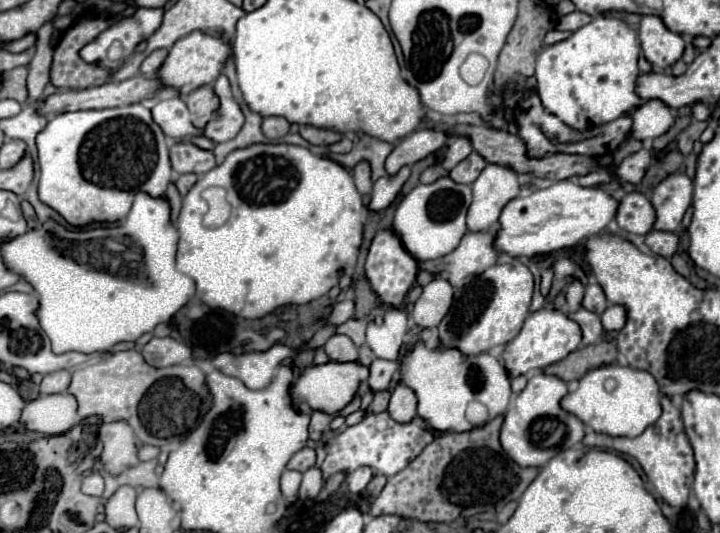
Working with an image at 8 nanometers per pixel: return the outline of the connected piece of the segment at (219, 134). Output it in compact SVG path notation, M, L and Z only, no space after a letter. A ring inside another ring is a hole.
M220 75L214 85L212 85L220 105L214 111L214 117L208 121L208 125L202 129L202 135L206 139L210 139L212 143L222 143L222 141L230 141L236 137L236 133L240 131L240 127L244 125L244 115L240 111L240 105L234 101L232 91L230 91L230 83L226 79L226 75Z

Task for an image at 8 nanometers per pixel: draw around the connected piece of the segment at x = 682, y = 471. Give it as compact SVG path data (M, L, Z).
M666 395L660 399L660 403L664 409L662 417L654 425L650 425L640 437L634 437L634 439L608 437L608 435L588 431L586 437L582 439L582 445L584 447L598 447L598 449L612 449L612 451L634 457L640 463L640 467L644 469L644 473L650 479L652 487L656 489L658 497L662 497L668 505L684 505L688 499L688 493L690 493L692 479L694 479L694 455L692 455L692 447L688 443L688 437L684 433L680 409L676 409Z

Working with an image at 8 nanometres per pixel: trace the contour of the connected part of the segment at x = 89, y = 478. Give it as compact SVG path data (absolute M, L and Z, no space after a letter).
M92 471L90 475L86 475L82 479L82 493L92 495L92 497L100 497L102 495L102 489L104 489L104 479L102 479L100 473Z

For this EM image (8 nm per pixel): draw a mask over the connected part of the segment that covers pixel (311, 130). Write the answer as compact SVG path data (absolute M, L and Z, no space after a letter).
M302 125L300 127L300 135L310 143L310 145L334 145L342 139L342 135L334 133L334 131L326 131L326 129L316 129L316 127L308 127Z

